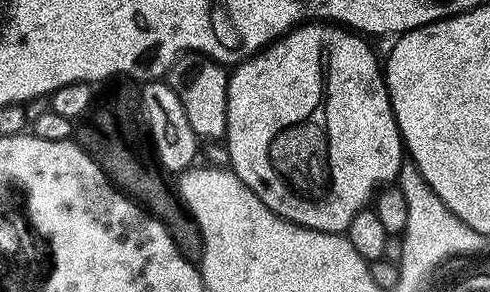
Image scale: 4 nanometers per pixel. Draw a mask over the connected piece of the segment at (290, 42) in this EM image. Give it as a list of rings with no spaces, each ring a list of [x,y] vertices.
[[[306,22],[297,25],[292,32],[280,36],[272,44],[262,48],[241,61],[229,72],[227,86],[227,126],[223,137],[223,145],[229,151],[228,167],[241,179],[250,190],[258,196],[276,216],[289,220],[311,230],[320,232],[344,233],[350,222],[361,211],[370,207],[371,201],[386,186],[392,185],[400,177],[401,165],[407,153],[401,142],[401,131],[389,101],[389,91],[385,85],[385,73],[382,61],[377,60],[373,48],[366,37],[352,31],[342,30],[338,25],[328,22]]]

